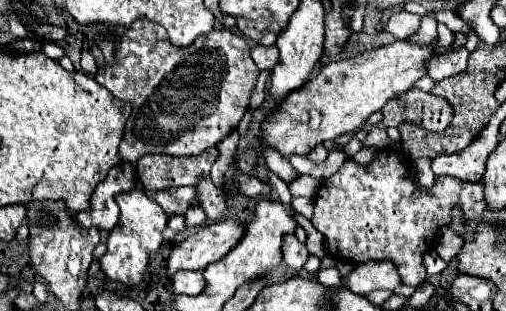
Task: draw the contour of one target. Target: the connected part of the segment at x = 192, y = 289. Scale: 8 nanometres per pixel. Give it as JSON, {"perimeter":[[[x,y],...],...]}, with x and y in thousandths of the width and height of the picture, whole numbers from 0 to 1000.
{"perimeter":[[[350,871],[338,910],[342,936],[354,949],[393,949],[409,923],[409,904],[401,904],[397,871]]]}

